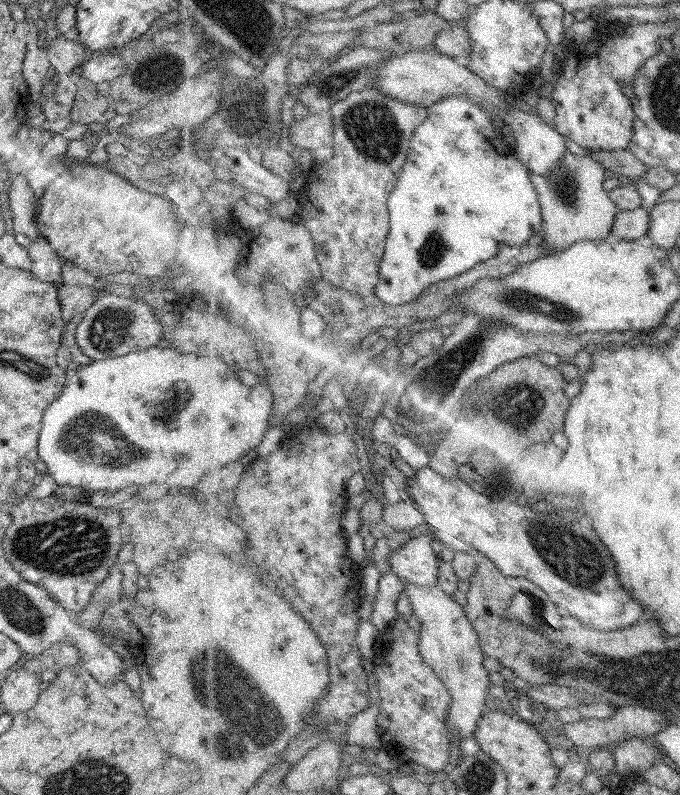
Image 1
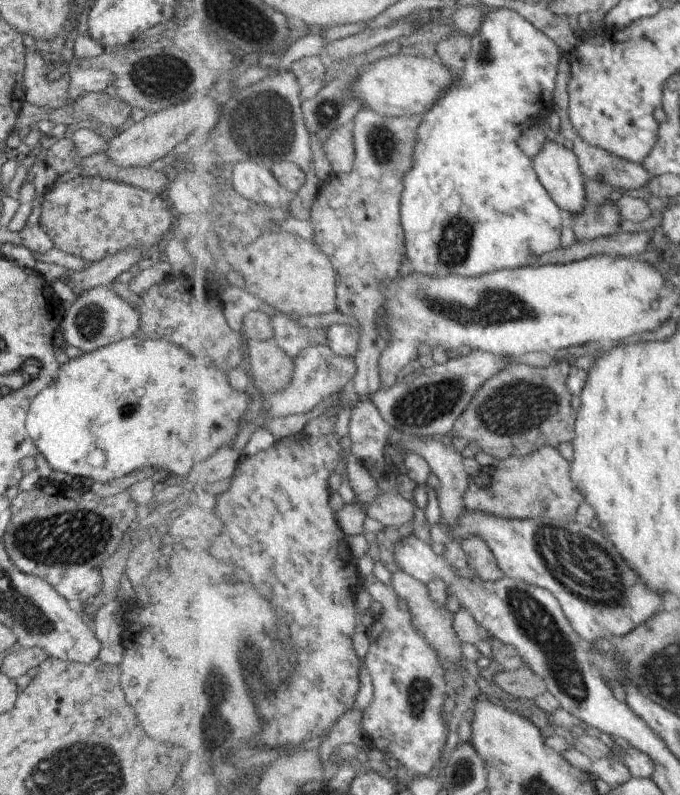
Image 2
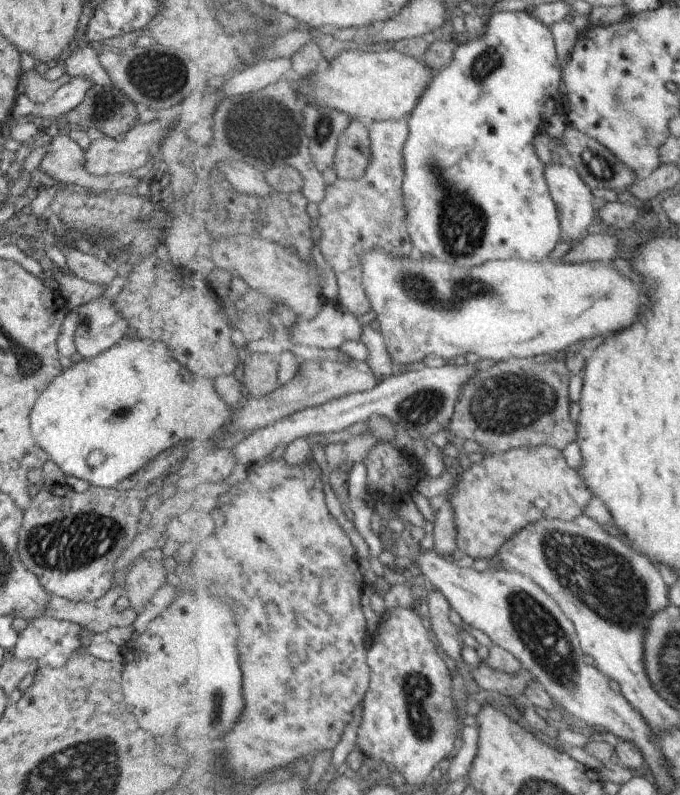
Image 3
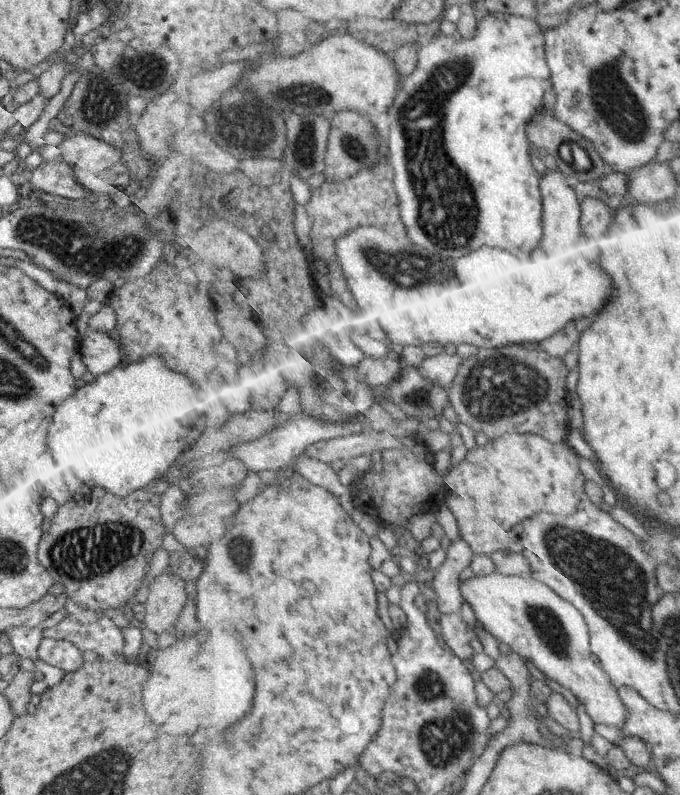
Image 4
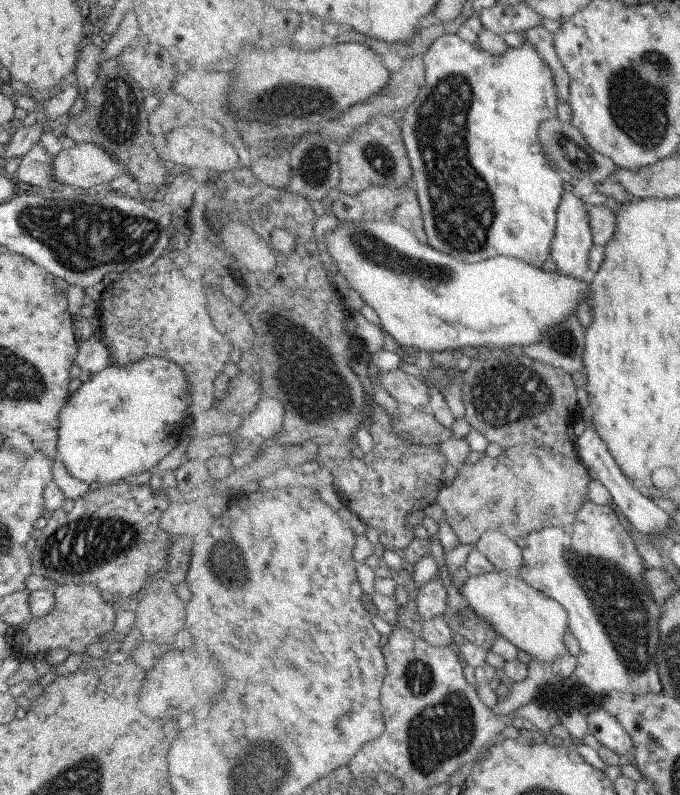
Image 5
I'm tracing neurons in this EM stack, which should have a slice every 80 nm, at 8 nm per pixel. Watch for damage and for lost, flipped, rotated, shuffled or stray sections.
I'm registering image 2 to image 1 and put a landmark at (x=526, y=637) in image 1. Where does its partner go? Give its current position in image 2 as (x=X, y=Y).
(x=514, y=627)

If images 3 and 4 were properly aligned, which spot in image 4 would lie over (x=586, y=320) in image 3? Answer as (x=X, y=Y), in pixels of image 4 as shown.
(x=581, y=310)

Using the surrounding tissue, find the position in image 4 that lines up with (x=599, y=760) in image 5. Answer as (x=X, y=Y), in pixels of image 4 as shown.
(x=613, y=766)

